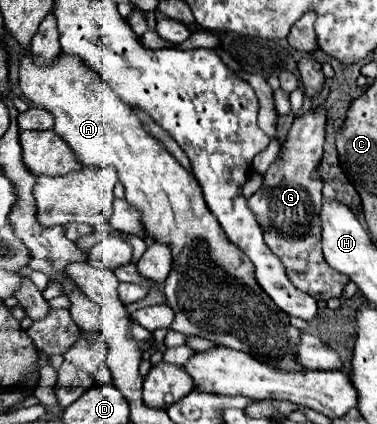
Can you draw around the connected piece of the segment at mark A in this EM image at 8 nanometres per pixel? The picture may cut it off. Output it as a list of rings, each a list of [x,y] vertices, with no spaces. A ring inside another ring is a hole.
[[[25,52],[19,68],[19,82],[29,102],[53,114],[53,130],[61,138],[65,138],[65,142],[75,150],[77,160],[83,166],[113,166],[117,170],[119,180],[125,186],[125,200],[141,214],[145,234],[151,236],[155,242],[171,248],[173,268],[163,282],[167,306],[175,310],[175,320],[171,328],[181,334],[201,336],[219,346],[229,346],[247,352],[259,362],[271,364],[275,368],[303,372],[305,368],[297,362],[297,344],[301,342],[301,330],[291,326],[289,316],[281,312],[273,304],[273,300],[269,300],[269,296],[265,296],[265,292],[259,288],[251,260],[227,240],[221,224],[209,212],[195,176],[189,170],[185,170],[169,152],[165,152],[163,146],[159,146],[155,138],[151,138],[143,130],[135,112],[129,106],[121,104],[121,100],[117,100],[117,94],[103,80],[99,80],[95,72],[83,66],[81,60],[77,60],[77,56],[61,54],[51,68],[37,68],[37,64],[29,60],[29,52]]]

